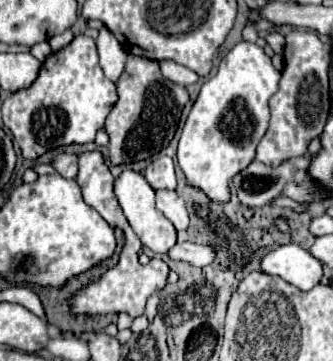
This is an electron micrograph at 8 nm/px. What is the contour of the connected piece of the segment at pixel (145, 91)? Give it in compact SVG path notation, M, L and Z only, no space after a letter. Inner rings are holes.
M129 55L127 67L121 79L117 81L117 95L119 99L105 121L105 131L109 135L111 163L123 165L123 163L143 161L165 149L173 139L181 111L189 101L185 87L167 81L159 71L157 61Z

